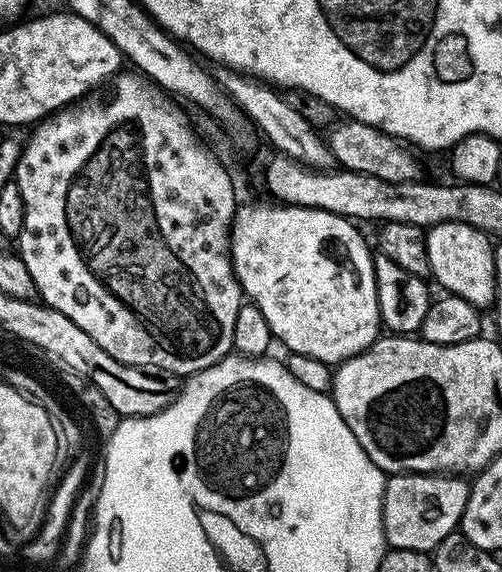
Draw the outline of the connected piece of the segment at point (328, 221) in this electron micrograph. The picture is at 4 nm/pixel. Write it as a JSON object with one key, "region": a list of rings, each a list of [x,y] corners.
{"region":[[[242,203],[238,207],[229,234],[233,273],[241,283],[242,293],[263,312],[272,335],[278,341],[281,339],[290,353],[307,354],[319,358],[324,364],[336,366],[370,348],[382,331],[373,269],[374,253],[369,252],[357,229],[360,227],[348,216],[318,208],[273,204]]]}

